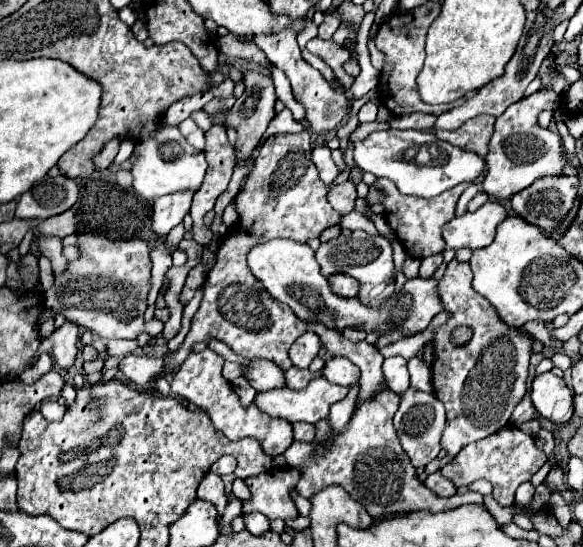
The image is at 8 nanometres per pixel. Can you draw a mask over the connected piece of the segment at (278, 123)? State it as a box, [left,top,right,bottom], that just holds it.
[249,108,305,169]

